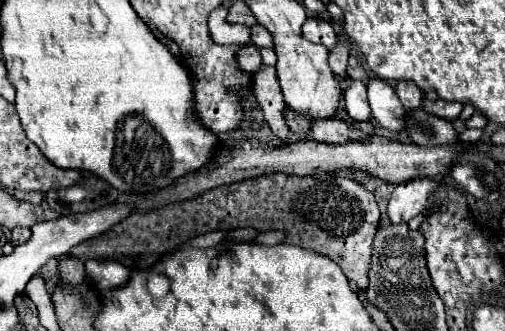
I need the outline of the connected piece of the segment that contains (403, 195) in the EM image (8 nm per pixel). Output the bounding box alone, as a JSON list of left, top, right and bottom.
[387,180,439,224]

